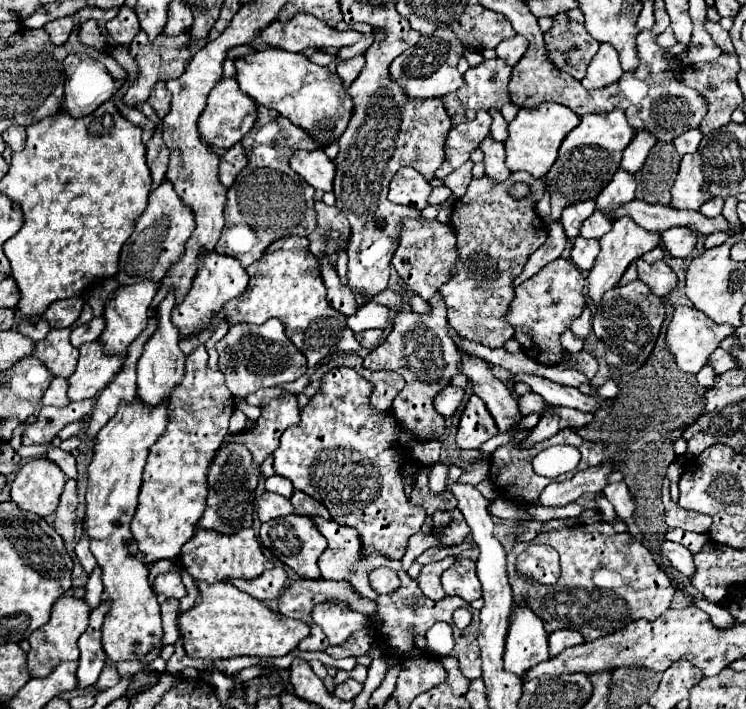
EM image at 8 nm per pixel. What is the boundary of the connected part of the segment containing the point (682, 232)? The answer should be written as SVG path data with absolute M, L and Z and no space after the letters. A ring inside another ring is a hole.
M670 227L660 233L660 243L672 257L686 257L696 247L698 235L684 227Z

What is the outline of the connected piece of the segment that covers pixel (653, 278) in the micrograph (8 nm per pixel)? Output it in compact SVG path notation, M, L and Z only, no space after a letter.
M638 259L638 279L650 287L650 291L658 297L668 297L678 289L678 277L670 265L664 261L658 261L654 265L644 263Z

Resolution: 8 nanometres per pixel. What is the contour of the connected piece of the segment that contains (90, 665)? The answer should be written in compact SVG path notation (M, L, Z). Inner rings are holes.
M102 601L96 609L90 611L90 623L88 629L82 633L78 645L80 645L80 659L78 659L78 687L94 685L100 677L100 671L104 667L104 651L100 647L100 627L104 621L104 615L110 609L110 601Z

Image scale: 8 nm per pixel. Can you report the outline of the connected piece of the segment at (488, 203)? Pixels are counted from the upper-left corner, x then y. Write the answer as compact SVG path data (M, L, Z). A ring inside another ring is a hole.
M512 172L510 177L502 183L492 183L492 179L482 177L482 179L472 179L468 185L468 191L464 197L460 197L452 205L452 229L456 231L456 251L458 251L458 263L448 279L440 287L440 295L446 301L448 307L448 323L450 327L472 341L478 341L488 347L502 347L512 335L512 327L506 321L506 313L510 309L510 303L514 301L514 279L524 271L528 257L546 241L548 227L546 223L538 217L534 203L540 199L538 195L544 193L544 181L534 179L529 173ZM516 182L524 182L530 185L530 195L524 199L514 199L510 195L510 187Z

